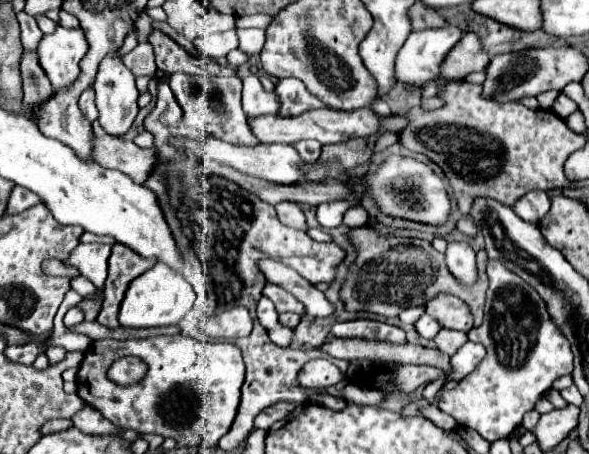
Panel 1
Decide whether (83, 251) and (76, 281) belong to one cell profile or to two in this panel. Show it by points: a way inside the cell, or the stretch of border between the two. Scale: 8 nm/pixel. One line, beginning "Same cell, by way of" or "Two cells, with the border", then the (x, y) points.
Two cells, with the border (76, 273), (82, 274), (83, 276), (85, 276), (85, 278), (88, 278), (95, 285), (96, 290), (91, 295), (88, 295), (86, 298)

